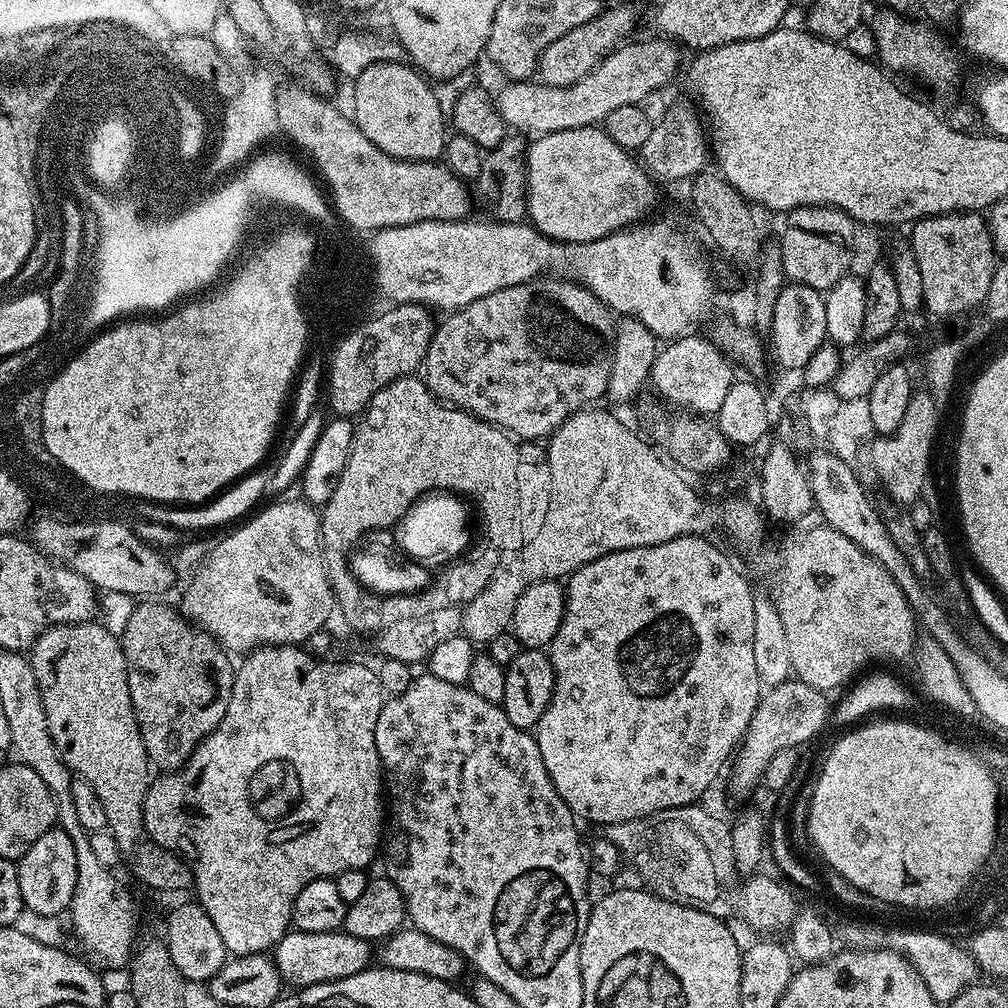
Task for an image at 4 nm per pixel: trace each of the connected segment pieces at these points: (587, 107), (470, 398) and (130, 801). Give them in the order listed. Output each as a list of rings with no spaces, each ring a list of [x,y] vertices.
[[[647,38],[644,42],[631,42],[618,46],[590,74],[566,87],[554,87],[543,82],[513,81],[506,84],[496,96],[497,108],[507,127],[530,136],[557,133],[558,130],[595,127],[621,106],[641,105],[650,94],[664,87],[676,74],[680,64],[679,47],[663,38]]]
[[[547,275],[538,280],[531,280],[528,284],[506,286],[506,290],[494,290],[494,294],[486,294],[486,298],[478,298],[464,308],[449,311],[445,316],[448,317],[441,324],[439,321],[435,325],[432,341],[424,356],[422,376],[428,389],[432,391],[437,400],[451,407],[461,408],[462,411],[476,416],[479,420],[485,420],[488,424],[495,424],[496,427],[504,429],[505,432],[521,441],[540,442],[551,437],[552,433],[558,430],[558,426],[562,426],[562,422],[566,422],[566,418],[570,418],[575,412],[595,405],[599,401],[596,399],[599,396],[601,399],[608,391],[612,354],[616,347],[617,321],[614,319],[611,308],[607,308],[589,288],[575,284],[573,280],[562,280]]]
[[[100,622],[61,624],[58,628],[49,628],[36,639],[30,649],[30,659],[38,680],[38,689],[41,690],[50,737],[60,751],[62,762],[73,777],[84,780],[93,788],[98,801],[102,802],[106,810],[107,831],[111,832],[114,842],[118,842],[121,853],[135,853],[146,836],[144,803],[150,783],[150,761],[142,742],[134,706],[130,702],[129,667],[121,637],[112,634]]]

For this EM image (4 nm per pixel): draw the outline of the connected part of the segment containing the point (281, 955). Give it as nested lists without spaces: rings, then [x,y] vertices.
[[[289,930],[276,944],[274,959],[281,981],[285,985],[293,984],[291,987],[299,990],[301,988],[309,988],[315,984],[325,984],[326,982],[334,982],[342,978],[350,978],[350,974],[358,974],[373,963],[374,948],[369,941],[351,937],[350,934],[343,930],[338,932],[323,932],[322,934]]]

